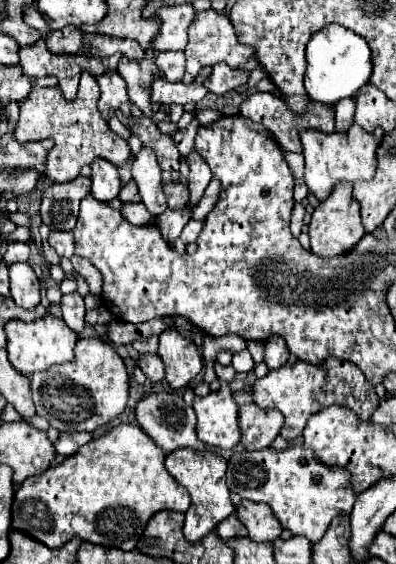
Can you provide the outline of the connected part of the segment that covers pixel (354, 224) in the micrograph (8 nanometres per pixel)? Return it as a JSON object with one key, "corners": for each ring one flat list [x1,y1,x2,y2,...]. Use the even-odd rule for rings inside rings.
{"corners":[[338,184,338,188,334,188,334,192,324,202,318,204,318,208,312,214,308,234,312,242,312,252,322,258,344,256,360,242,366,230,362,228,360,222,360,204,352,196,352,184]]}

